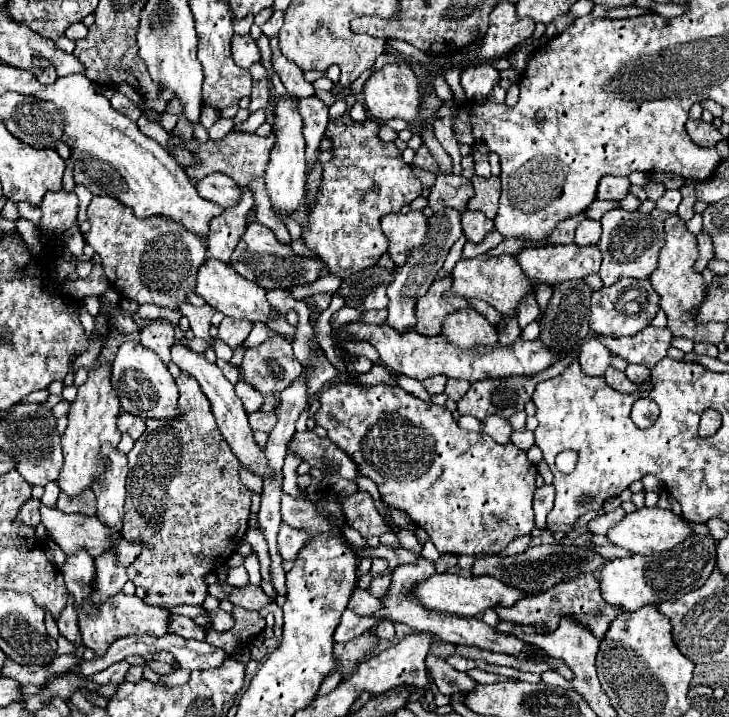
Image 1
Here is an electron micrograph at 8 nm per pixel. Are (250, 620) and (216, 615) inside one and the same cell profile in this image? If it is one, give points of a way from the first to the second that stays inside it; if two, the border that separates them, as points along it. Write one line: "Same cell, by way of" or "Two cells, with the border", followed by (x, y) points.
Two cells, with the border (211, 626), (221, 633), (230, 631), (234, 627), (234, 617), (232, 617), (232, 614)

